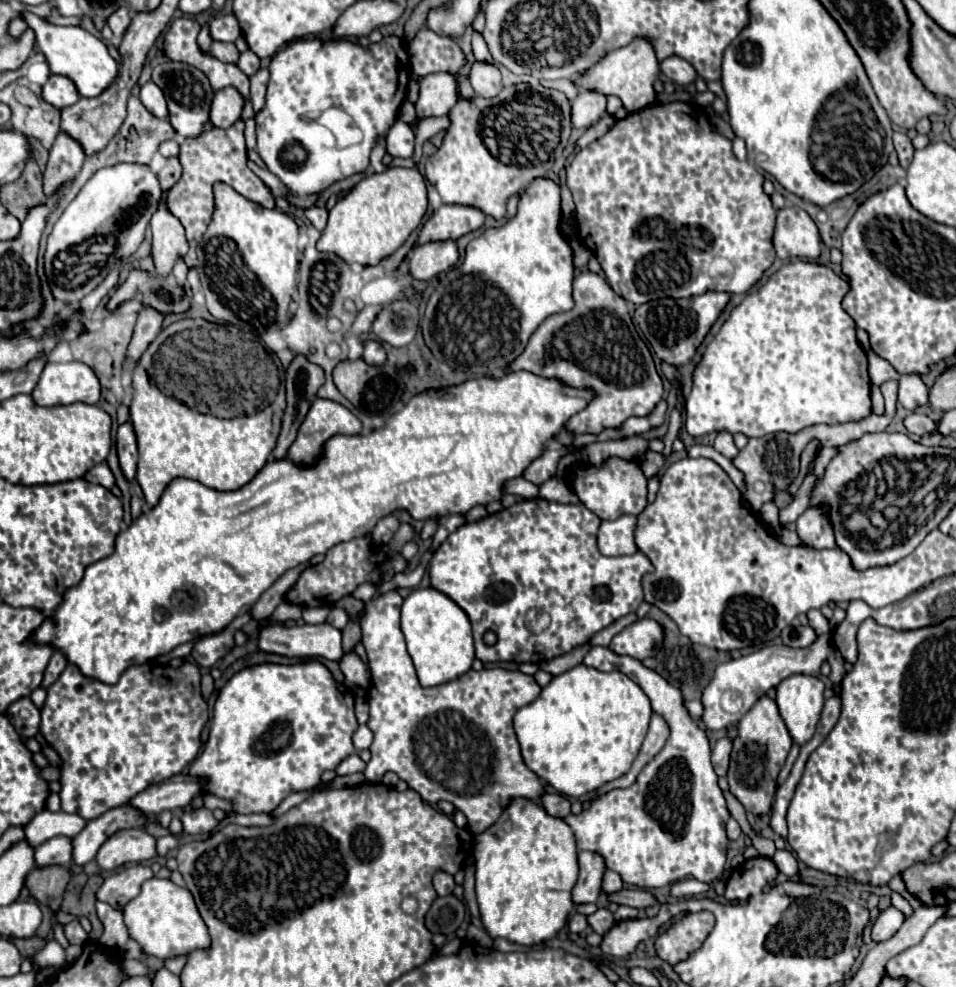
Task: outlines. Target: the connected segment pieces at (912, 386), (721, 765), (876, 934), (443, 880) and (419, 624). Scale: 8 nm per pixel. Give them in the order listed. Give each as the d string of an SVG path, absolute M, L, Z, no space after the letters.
M902 375L900 377L898 403L908 411L916 411L918 407L928 403L928 389L918 375Z
M730 737L718 739L716 747L712 749L712 765L714 765L716 775L726 775L728 761L730 761L730 751L732 751L732 739Z
M888 907L880 913L880 917L876 919L874 927L872 927L872 939L874 941L886 941L890 939L904 923L904 915L896 909L896 907Z
M438 871L438 873L434 875L434 889L436 889L436 893L438 893L440 897L450 895L450 893L454 891L454 887L456 887L456 883L454 883L452 875L448 875L448 873L444 873L444 871Z
M428 587L412 591L402 605L402 633L422 687L448 683L464 675L474 661L470 619L444 593Z

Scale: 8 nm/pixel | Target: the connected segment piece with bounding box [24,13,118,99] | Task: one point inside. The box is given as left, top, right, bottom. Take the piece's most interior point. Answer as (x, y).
(70, 51)

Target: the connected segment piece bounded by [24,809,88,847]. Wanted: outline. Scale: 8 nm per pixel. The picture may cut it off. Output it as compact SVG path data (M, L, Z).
M48 809L40 811L26 827L26 841L30 847L38 847L40 843L64 835L64 837L76 837L84 827L86 827L86 819L80 819L80 815L70 815L64 811L52 813Z

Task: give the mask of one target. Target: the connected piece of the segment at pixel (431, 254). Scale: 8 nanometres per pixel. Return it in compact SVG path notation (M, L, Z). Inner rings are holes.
M436 241L436 243L426 243L418 245L416 253L410 255L410 271L416 279L428 281L434 275L448 271L458 263L458 245L456 241Z

